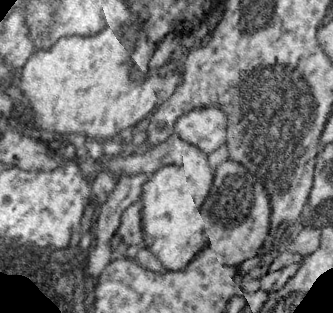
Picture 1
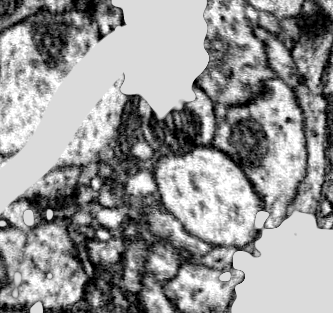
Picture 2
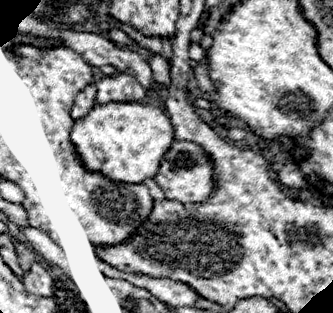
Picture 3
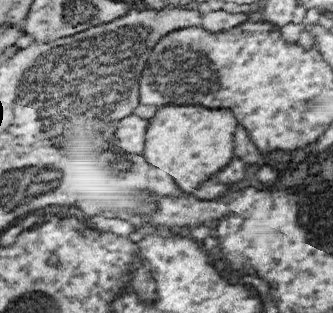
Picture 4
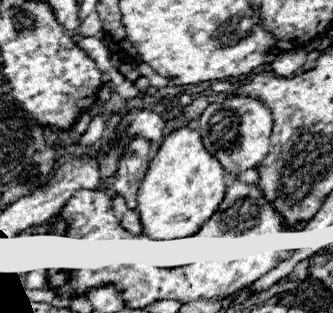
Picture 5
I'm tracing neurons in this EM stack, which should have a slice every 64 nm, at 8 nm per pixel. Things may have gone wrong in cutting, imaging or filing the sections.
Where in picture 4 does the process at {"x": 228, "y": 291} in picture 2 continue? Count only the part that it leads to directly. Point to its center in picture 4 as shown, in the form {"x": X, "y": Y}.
{"x": 251, "y": 69}

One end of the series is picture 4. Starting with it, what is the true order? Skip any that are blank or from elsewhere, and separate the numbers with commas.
4, 1, 3, 5, 2

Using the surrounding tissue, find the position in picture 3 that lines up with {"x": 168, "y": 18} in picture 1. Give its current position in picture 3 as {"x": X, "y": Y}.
{"x": 306, "y": 140}

